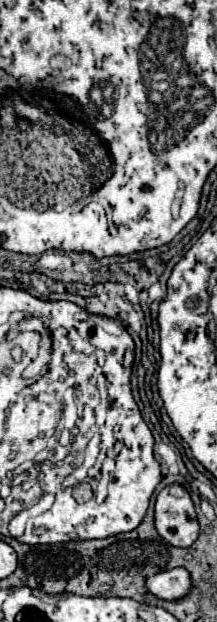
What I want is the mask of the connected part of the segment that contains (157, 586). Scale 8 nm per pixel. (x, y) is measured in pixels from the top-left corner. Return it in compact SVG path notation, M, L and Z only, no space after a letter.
M178 567L178 569L172 569L172 571L162 571L154 577L150 577L146 581L146 587L150 593L154 593L156 597L160 599L168 599L168 601L174 601L174 599L180 599L188 593L188 589L192 587L190 583L190 575L186 569Z

